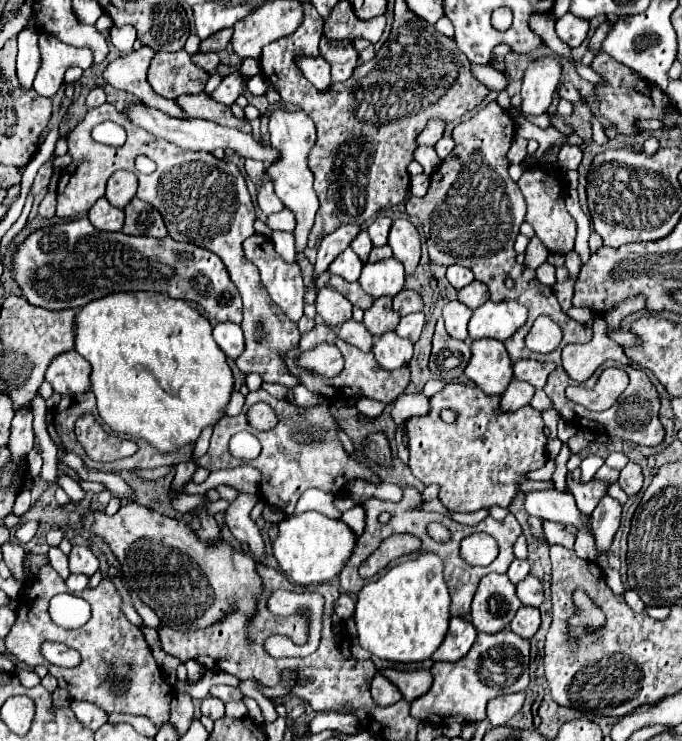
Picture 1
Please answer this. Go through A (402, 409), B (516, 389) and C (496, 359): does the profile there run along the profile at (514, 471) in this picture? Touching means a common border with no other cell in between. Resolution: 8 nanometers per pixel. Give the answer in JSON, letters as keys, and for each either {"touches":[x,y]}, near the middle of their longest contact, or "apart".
{"A":{"touches":[422,415]},"B":{"touches":[509,411]},"C":{"touches":[483,391]}}

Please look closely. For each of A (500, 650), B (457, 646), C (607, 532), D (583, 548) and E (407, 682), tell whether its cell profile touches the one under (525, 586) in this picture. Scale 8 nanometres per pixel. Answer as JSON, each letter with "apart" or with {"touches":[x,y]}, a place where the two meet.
{"A":"apart","B":"apart","C":"apart","D":"apart","E":"apart"}

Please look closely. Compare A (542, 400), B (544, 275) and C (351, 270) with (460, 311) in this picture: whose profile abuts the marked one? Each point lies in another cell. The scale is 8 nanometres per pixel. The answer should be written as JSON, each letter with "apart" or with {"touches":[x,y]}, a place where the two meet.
{"A":"apart","B":"apart","C":"apart"}

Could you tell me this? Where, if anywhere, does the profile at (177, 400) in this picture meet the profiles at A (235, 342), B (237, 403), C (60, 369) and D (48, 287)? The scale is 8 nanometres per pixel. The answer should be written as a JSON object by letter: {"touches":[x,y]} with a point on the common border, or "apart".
{"A":{"touches":[217,344]},"B":{"touches":[229,402]},"C":{"touches":[88,363]},"D":{"touches":[134,291]}}

